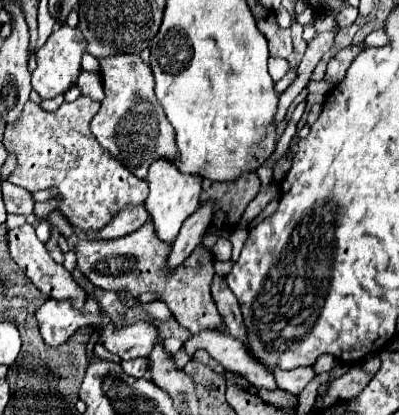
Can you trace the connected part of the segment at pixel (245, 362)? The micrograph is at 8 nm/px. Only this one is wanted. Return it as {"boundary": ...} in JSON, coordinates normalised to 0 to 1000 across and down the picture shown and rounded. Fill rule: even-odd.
{"boundary":[[[514,793],[499,807],[484,807],[459,836],[464,846],[474,846],[474,855],[484,855],[489,841],[514,841],[569,894],[619,908],[619,918],[639,933],[694,937],[684,904],[664,884],[654,884],[654,875],[644,875],[644,865],[624,855],[619,836],[604,822],[584,817],[574,802]]]}

